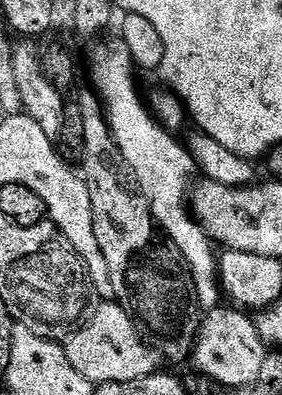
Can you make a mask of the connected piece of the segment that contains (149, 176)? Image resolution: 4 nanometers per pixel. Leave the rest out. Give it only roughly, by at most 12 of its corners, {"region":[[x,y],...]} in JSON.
{"region":[[122,42],[91,55],[107,124],[151,215],[220,306],[217,255],[189,206],[195,159],[159,123]]}

